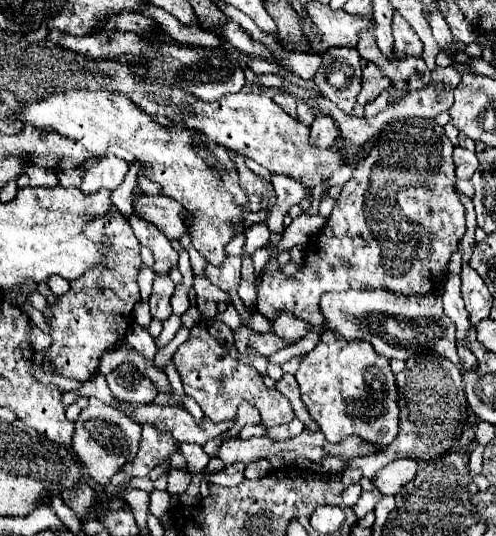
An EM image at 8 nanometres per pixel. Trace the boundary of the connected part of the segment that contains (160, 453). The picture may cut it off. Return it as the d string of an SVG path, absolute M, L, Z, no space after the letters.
M142 425L142 437L136 457L122 467L128 477L148 477L148 473L166 457L178 451L178 443L168 433L158 433L154 425Z

